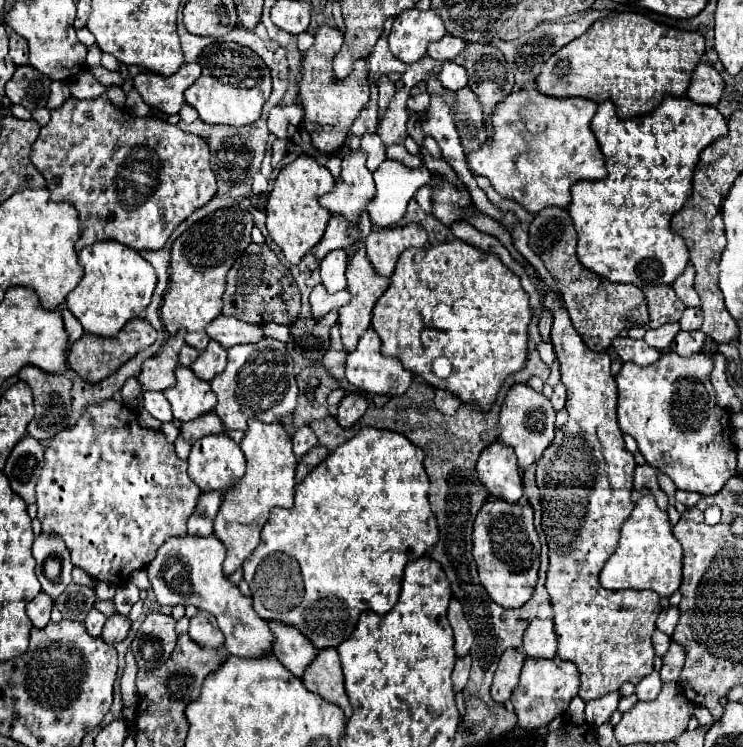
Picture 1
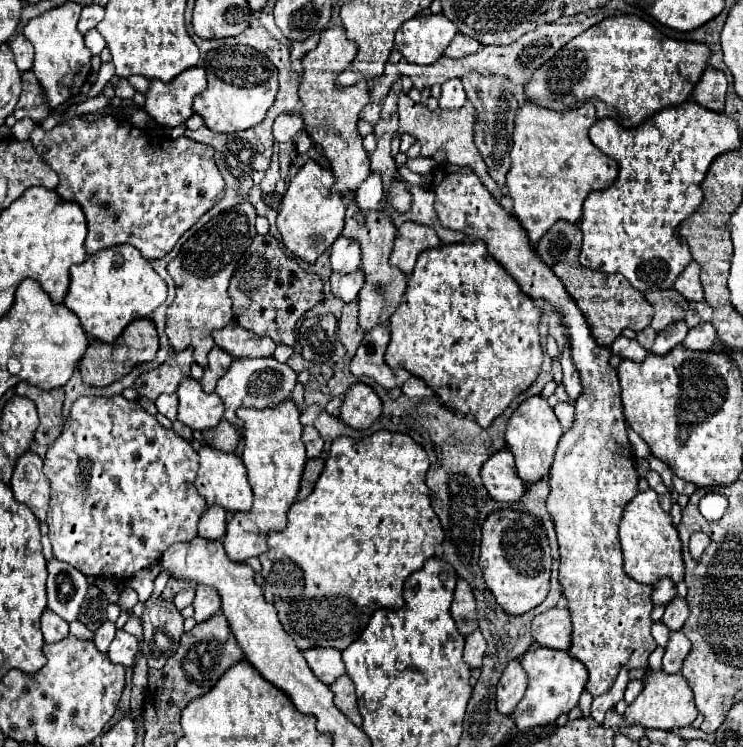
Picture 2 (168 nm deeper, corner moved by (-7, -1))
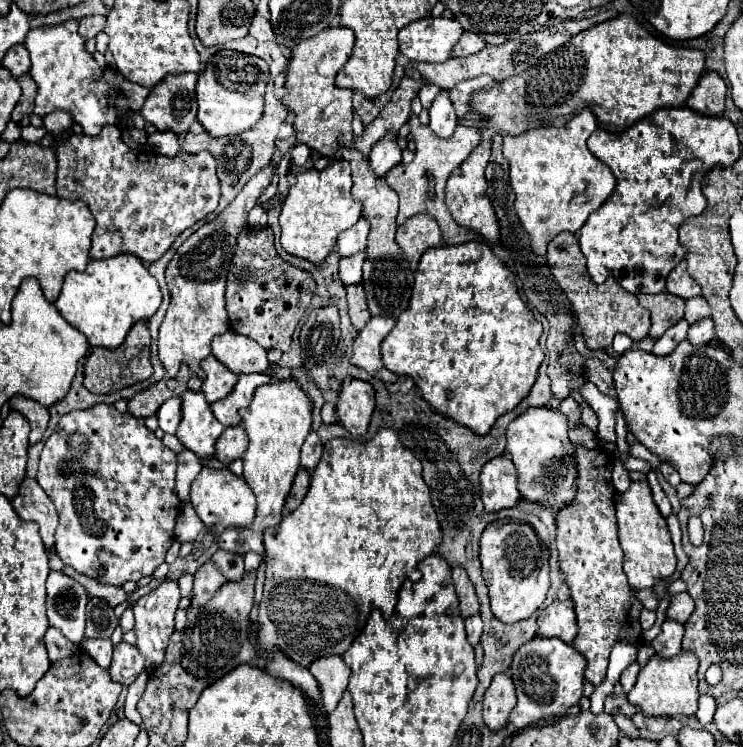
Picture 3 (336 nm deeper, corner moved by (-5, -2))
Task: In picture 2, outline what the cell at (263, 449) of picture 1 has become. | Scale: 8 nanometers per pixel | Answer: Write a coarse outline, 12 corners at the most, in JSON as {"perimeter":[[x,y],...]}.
{"perimeter":[[291,399],[241,407],[255,503],[227,521],[241,563],[285,529],[307,455]]}

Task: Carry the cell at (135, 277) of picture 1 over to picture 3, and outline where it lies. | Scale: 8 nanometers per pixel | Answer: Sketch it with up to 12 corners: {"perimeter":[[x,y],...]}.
{"perimeter":[[133,254],[71,270],[55,302],[91,346],[117,348],[161,306]]}

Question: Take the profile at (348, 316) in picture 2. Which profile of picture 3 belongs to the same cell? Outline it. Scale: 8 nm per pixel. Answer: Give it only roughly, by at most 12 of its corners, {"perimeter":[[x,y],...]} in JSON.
{"perimeter":[[347,288],[349,318],[357,332],[369,322],[365,292]]}

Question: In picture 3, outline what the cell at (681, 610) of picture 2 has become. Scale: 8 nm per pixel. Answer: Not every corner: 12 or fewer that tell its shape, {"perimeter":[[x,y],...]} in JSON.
{"perimeter":[[687,592],[673,594],[665,618],[685,624],[693,608]]}

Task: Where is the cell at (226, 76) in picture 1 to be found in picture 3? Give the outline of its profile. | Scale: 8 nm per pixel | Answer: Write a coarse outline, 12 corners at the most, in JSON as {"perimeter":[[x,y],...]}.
{"perimeter":[[213,54],[197,80],[197,120],[215,138],[263,116],[269,66]]}

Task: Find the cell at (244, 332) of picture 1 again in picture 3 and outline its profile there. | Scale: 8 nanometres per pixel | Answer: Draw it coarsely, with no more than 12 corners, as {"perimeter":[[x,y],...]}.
{"perimeter":[[233,330],[215,336],[213,356],[237,374],[265,372],[267,350]]}

